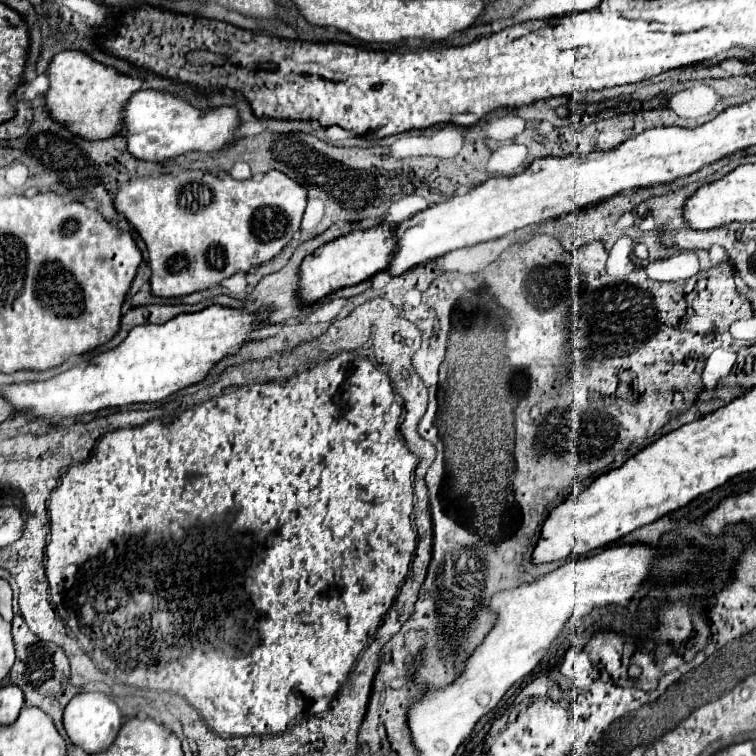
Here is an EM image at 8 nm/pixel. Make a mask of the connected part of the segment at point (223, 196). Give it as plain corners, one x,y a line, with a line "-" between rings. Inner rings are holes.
185,170
179,174
131,180
119,188
115,196
115,210
133,224
149,250
151,292
161,298
187,296
211,284
221,284
237,272
249,272
251,266
269,262
299,230
305,204
307,190
279,170
269,170
261,178
243,182
231,178
227,172
211,174
203,170

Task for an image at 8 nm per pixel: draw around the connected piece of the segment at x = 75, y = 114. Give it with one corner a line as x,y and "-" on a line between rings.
75,50
55,54
45,74
49,78
49,88
45,92
45,108
49,116
85,140
101,140
117,134
127,96
137,92
143,84
143,80
123,76
113,68
103,68
99,62

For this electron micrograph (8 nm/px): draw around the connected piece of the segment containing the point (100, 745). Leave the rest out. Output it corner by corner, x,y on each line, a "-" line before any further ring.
87,692
87,694
79,694
75,696
63,714
63,724
67,730
69,740
75,746
81,746
87,754
99,754
103,750
107,750
113,740
119,734
119,728
123,724
123,714
117,708
117,704
113,700
109,700
109,696
101,694
101,692

